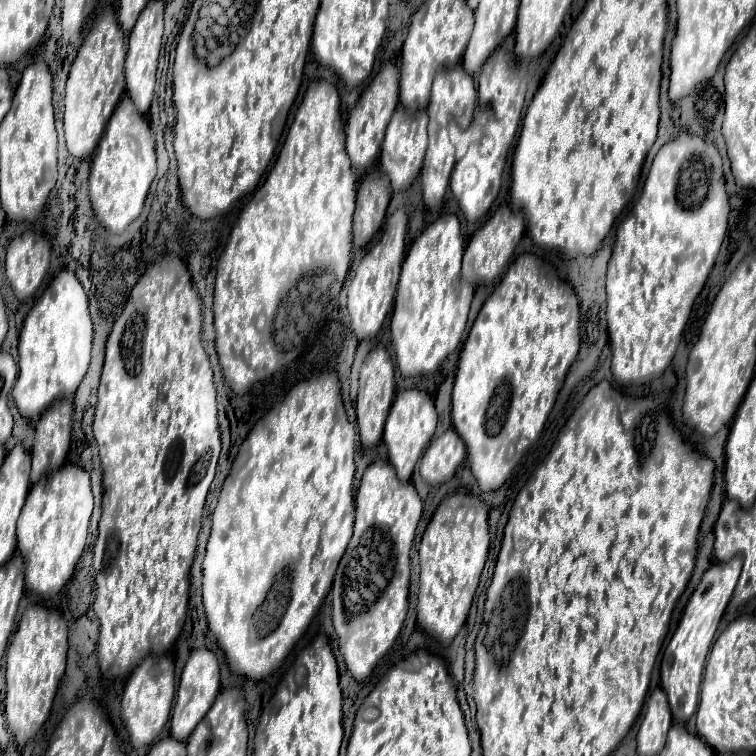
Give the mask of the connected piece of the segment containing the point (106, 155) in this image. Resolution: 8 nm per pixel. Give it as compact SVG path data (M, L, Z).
M126 95L114 109L106 131L96 147L92 169L90 169L90 199L96 219L112 233L122 233L144 207L150 183L156 177L156 155L154 155L154 135L150 131L148 119L142 117L132 99Z

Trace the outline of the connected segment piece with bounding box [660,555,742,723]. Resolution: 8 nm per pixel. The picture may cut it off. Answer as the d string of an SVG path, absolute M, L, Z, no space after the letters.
M734 555L726 563L710 565L710 569L704 573L702 581L698 583L696 591L692 593L692 597L682 613L682 619L678 623L678 629L672 635L672 639L664 651L662 665L660 665L660 685L668 695L674 723L686 723L698 707L698 693L700 693L704 661L706 661L708 649L712 645L714 633L718 629L720 617L722 617L722 613L732 597L732 591L736 587L736 581L740 577L740 565L742 565L740 555Z

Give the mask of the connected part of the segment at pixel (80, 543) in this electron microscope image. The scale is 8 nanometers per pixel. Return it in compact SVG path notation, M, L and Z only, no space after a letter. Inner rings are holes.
M66 463L58 471L50 475L46 473L44 477L40 477L38 483L32 485L16 525L17 552L24 557L24 565L26 565L26 591L44 597L54 597L66 585L86 545L92 505L94 505L94 497L90 489L90 475L78 465Z

